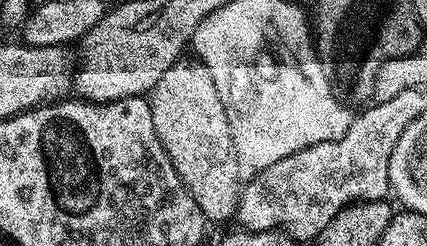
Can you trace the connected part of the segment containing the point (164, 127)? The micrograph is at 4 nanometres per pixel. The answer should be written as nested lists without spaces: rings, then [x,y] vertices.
[[[179,59],[159,78],[147,99],[155,134],[159,134],[159,142],[163,142],[183,186],[191,198],[195,198],[199,210],[203,210],[206,221],[232,221],[241,201],[243,169],[235,154],[227,110],[223,110],[223,98],[219,98],[219,90],[215,90],[211,70],[207,70],[202,60]]]

